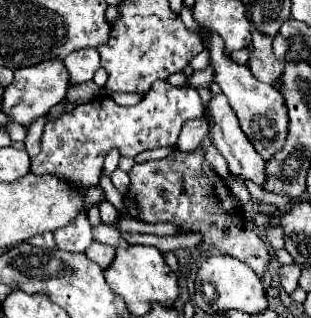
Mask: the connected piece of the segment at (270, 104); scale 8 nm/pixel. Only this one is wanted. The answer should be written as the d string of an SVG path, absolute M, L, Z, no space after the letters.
M198 26L196 32L204 34L202 42L210 54L210 64L214 68L214 82L220 86L222 94L228 98L230 108L238 116L242 132L252 142L256 152L264 160L270 160L278 150L282 150L282 146L286 142L286 134L288 134L288 114L286 114L286 104L284 104L282 94L274 86L266 86L266 84L258 82L246 66L236 64L230 58L230 54L224 50L224 42L216 32L212 32L204 26Z

